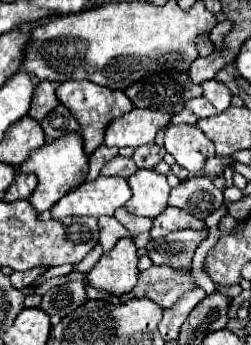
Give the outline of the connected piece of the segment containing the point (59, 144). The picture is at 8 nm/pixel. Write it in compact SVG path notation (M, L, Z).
M69 133L67 137L59 137L49 145L43 145L39 149L33 149L33 153L27 157L27 161L21 165L21 171L35 173L37 175L37 187L35 193L31 193L29 201L37 209L37 213L43 213L51 209L65 193L79 187L87 179L89 171L89 157L83 153L81 135Z

